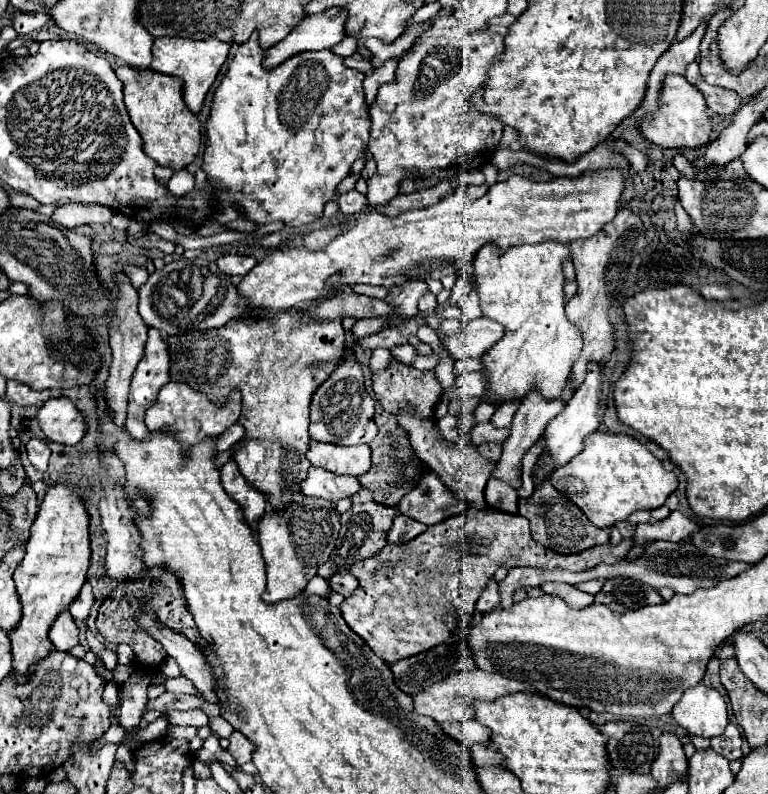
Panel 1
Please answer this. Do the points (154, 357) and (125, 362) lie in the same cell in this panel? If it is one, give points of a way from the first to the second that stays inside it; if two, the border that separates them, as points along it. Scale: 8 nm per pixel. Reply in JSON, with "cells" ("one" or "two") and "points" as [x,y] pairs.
{"cells":"two","points":[[125,429],[128,395],[132,375],[133,372],[135,372],[136,370],[137,364],[140,364],[141,360],[143,359],[148,336],[148,327]]}

